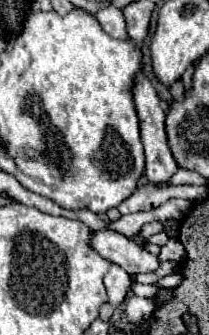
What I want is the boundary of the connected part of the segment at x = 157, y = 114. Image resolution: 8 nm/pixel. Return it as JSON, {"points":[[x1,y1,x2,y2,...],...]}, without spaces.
{"points":[[140,71,134,77,132,83,132,97,134,97,134,105,138,111,138,119,140,119,140,131,142,131,142,143,144,143,144,153,146,153,146,177,150,179,150,183,162,183,168,181,178,165,172,157,170,145,168,145,168,137,166,137,166,125,164,125,164,111,160,107,160,99,156,95,156,89,152,87,150,79]]}

